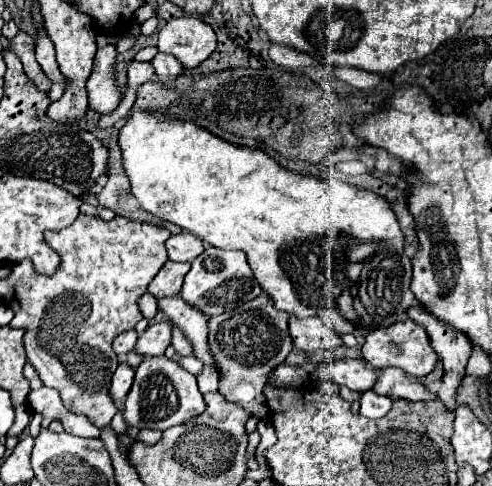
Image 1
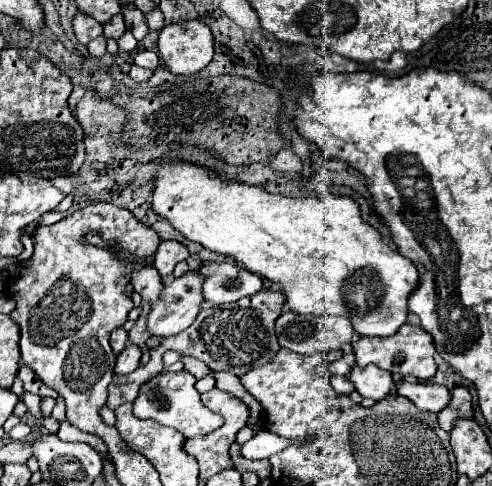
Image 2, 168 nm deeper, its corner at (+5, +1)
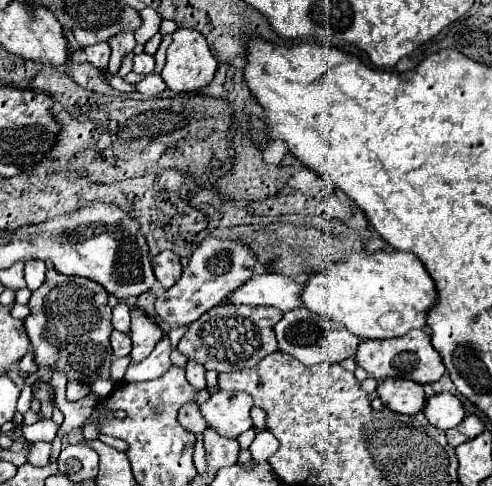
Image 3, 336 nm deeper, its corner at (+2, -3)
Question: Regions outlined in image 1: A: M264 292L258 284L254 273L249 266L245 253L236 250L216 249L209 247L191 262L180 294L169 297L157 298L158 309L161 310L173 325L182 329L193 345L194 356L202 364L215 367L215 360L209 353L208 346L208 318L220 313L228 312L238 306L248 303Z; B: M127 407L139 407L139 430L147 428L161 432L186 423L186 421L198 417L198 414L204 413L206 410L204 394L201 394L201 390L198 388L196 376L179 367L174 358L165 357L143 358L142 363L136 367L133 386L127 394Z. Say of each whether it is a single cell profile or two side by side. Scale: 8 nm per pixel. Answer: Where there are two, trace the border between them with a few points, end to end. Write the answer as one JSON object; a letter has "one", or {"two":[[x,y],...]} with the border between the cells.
{"A":{"two":[[180,293],[180,296],[185,301],[194,308],[201,310],[208,317]]},"B":"one"}

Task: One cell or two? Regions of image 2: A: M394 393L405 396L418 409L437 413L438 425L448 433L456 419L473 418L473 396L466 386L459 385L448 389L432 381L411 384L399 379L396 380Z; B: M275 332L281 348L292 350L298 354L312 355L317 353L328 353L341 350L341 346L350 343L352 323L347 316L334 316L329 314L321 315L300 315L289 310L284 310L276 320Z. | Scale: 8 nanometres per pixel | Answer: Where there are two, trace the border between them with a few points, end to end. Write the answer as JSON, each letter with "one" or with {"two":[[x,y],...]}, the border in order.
{"A":{"two":[[449,389],[447,403],[438,413]]},"B":"one"}

